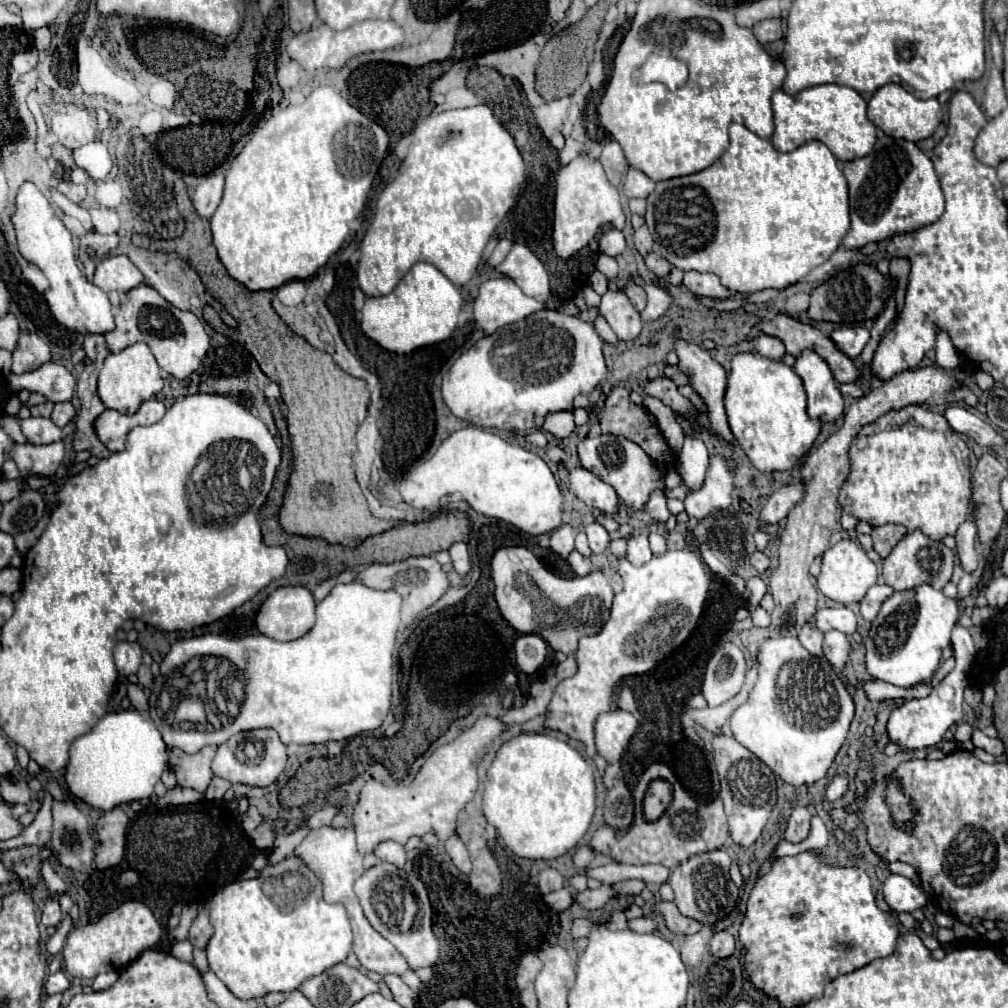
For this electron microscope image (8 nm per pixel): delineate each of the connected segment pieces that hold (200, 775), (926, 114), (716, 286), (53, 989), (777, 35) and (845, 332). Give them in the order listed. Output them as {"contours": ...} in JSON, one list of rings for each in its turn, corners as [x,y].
{"contours":[[[[178,747],[170,749],[170,769],[176,775],[178,785],[204,793],[212,779],[210,763],[214,759],[214,753],[214,747],[204,747],[194,755],[188,755]]],[[[888,83],[872,95],[872,99],[868,101],[866,115],[886,135],[892,135],[894,139],[908,139],[914,143],[930,137],[942,121],[942,109],[940,109],[938,99],[926,99],[926,101],[916,99],[902,85],[896,85],[896,83]]],[[[688,271],[684,273],[684,287],[692,291],[694,295],[704,295],[710,299],[726,299],[732,293],[720,283],[720,279],[712,273],[698,273],[698,271]]],[[[58,971],[54,975],[48,975],[46,985],[44,985],[44,991],[50,997],[50,995],[56,995],[56,993],[64,993],[68,987],[70,987],[70,981],[66,979],[66,975],[62,971]]],[[[764,19],[760,21],[758,25],[752,27],[756,39],[760,43],[768,43],[768,41],[776,41],[776,39],[782,39],[784,31],[782,31],[782,23],[780,19]]],[[[842,326],[835,329],[830,335],[832,341],[848,355],[848,357],[858,357],[864,349],[864,345],[870,341],[870,331],[860,326]]]]}

